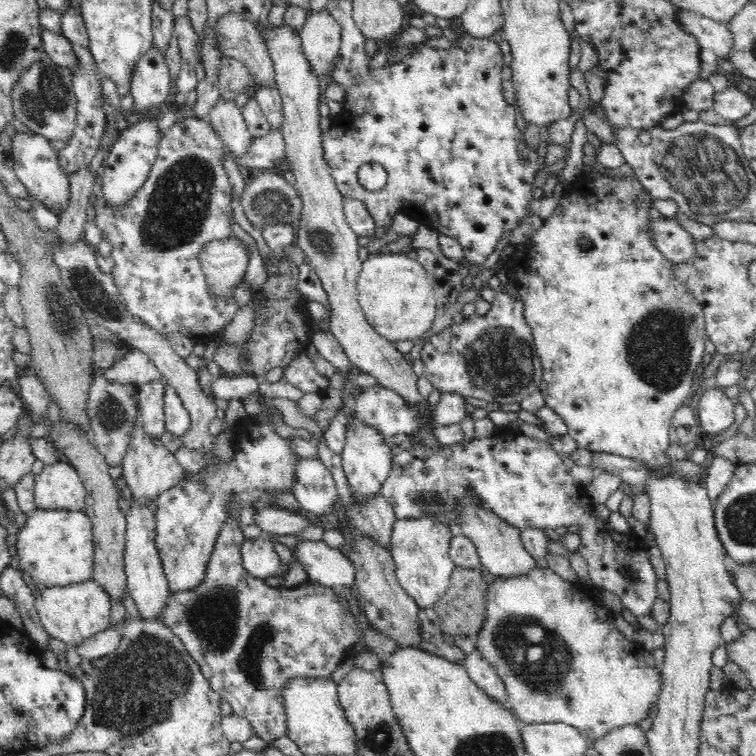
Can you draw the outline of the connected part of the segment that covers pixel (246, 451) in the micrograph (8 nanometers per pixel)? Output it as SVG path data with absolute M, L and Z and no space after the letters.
M266 402L258 403L258 412L254 414L254 418L248 418L248 415L230 428L233 434L231 445L234 453L228 462L214 455L209 464L200 468L197 474L191 478L183 476L180 480L176 480L168 490L160 492L156 498L158 505L156 545L162 558L163 572L167 577L170 593L195 588L202 581L216 538L234 513L250 506L272 505L272 498L276 494L293 493L297 468L306 459L295 448L295 442L301 438L293 435L284 438L274 430L274 424L278 420L278 410Z

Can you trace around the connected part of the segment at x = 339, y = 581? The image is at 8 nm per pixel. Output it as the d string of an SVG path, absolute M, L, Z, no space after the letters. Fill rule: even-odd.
M323 540L299 542L297 558L310 580L326 587L355 590L356 568L342 548L330 548Z

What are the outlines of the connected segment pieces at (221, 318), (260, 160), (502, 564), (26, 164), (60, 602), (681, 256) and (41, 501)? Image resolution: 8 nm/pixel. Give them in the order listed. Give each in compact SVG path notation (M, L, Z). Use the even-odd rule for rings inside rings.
M179 118L161 136L154 164L144 184L124 205L106 204L96 212L94 222L102 234L102 240L110 245L110 275L118 295L124 301L124 311L164 338L178 332L193 340L214 340L240 310L233 291L238 284L228 288L224 294L215 294L201 261L201 254L205 251L203 248L208 243L238 239L232 233L236 220L232 210L232 187L221 162L223 152L218 136L205 118Z
M271 130L265 136L253 138L252 148L247 157L239 160L238 166L243 171L259 171L272 168L285 158L285 141L281 132Z
M480 504L466 505L463 508L463 520L460 531L468 536L476 546L481 567L498 577L511 578L530 574L537 568L536 560L525 550L521 540L521 531L504 523L492 515L480 511Z
M16 135L11 149L13 167L20 182L26 187L29 200L44 206L45 209L58 210L64 214L72 202L71 180L67 172L61 167L59 155L56 154L48 142L39 135Z
M92 579L66 587L41 588L35 596L35 610L40 616L45 631L52 638L62 640L68 646L78 646L86 638L110 627L109 619L112 606L108 595L103 592L100 584Z
M676 218L653 222L655 245L676 265L691 263L698 256L699 241Z
M68 462L46 464L34 480L34 504L38 511L82 511L87 490L79 472Z

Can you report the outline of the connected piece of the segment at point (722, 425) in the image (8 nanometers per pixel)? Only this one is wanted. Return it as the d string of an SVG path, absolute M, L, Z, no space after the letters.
M716 383L702 394L697 406L697 419L701 432L716 435L734 422L734 406Z

